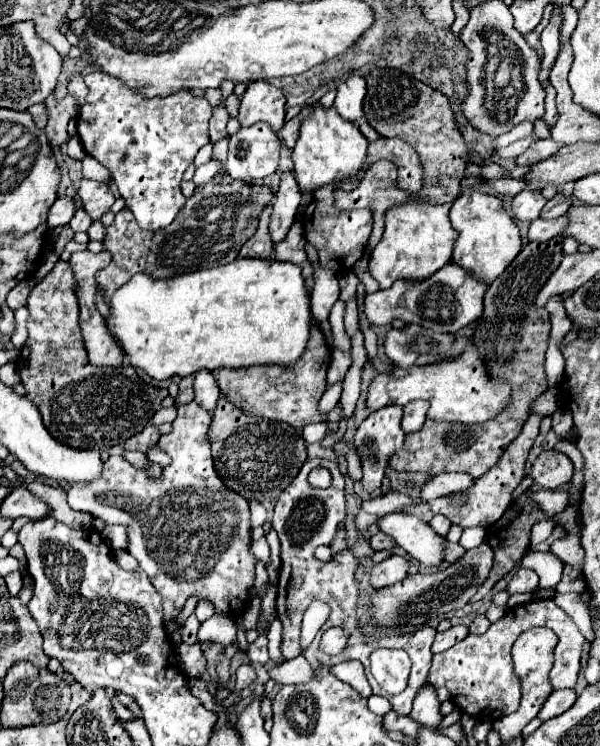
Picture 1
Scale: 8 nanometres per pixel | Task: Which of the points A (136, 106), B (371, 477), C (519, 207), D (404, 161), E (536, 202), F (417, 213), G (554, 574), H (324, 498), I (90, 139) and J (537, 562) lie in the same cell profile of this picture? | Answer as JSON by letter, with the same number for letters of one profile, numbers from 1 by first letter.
{"A":1,"B":2,"C":3,"D":4,"E":3,"F":5,"G":6,"H":7,"I":1,"J":6}

